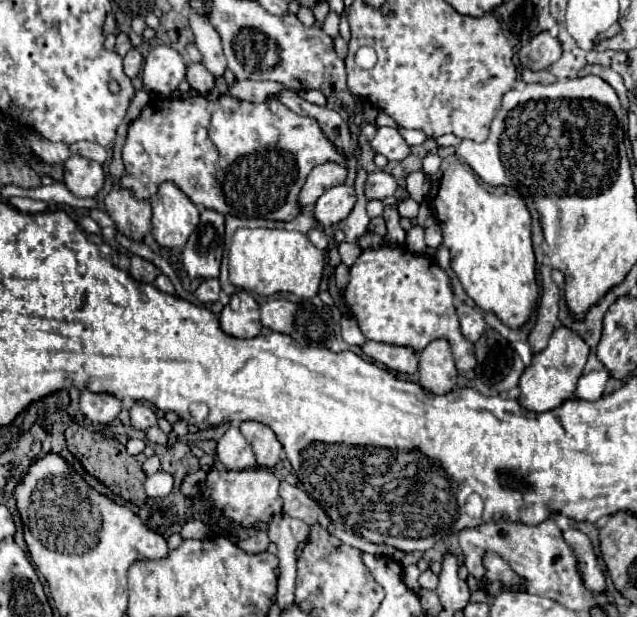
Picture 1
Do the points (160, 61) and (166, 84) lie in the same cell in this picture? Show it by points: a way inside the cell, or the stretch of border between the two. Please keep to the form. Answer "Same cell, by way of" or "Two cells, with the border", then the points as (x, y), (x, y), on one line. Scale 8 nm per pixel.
Same cell, by way of (159, 73)

